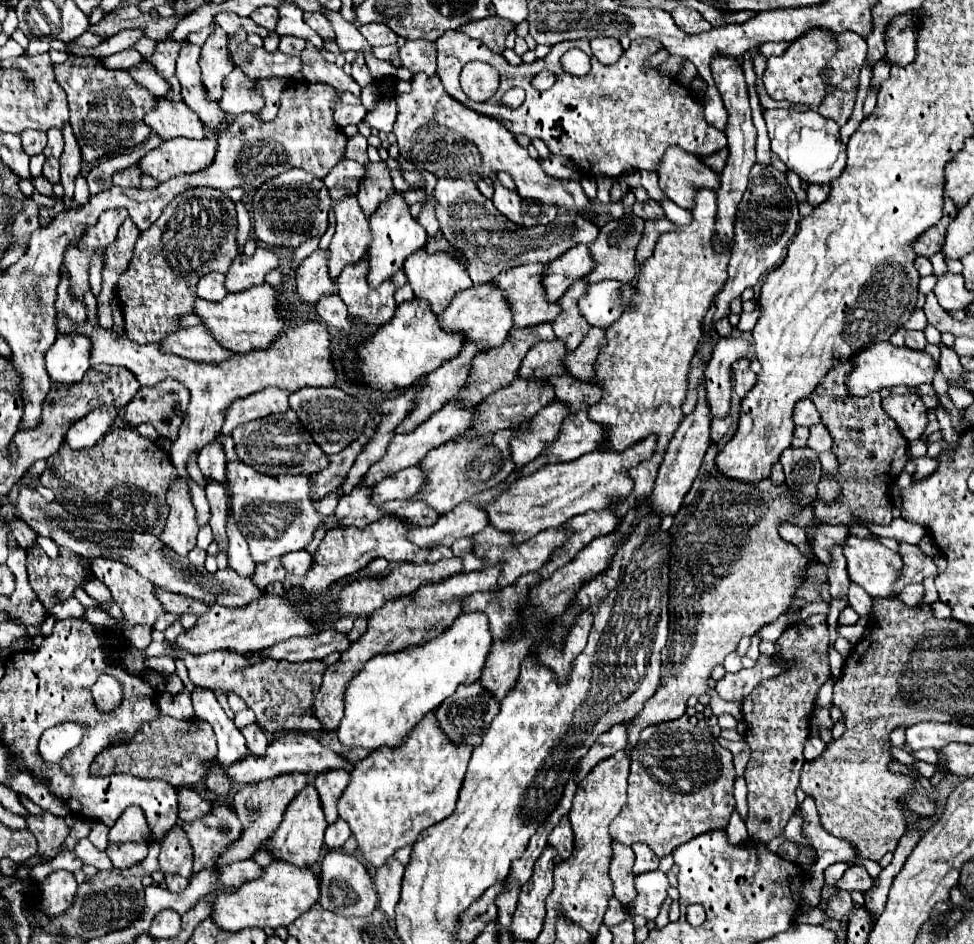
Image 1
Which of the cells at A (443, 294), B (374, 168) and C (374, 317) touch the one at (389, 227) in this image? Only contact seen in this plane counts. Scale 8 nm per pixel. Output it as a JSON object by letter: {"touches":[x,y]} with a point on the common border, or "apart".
{"A":{"touches":[410,255]},"B":{"touches":[381,203]},"C":{"touches":[366,276]}}

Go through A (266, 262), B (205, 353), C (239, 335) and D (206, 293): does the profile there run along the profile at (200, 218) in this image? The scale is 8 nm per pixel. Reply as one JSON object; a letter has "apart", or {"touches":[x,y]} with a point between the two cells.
{"A":{"touches":[230,264]},"B":{"touches":[168,335]},"C":{"touches":[192,304]},"D":{"touches":[203,275]}}

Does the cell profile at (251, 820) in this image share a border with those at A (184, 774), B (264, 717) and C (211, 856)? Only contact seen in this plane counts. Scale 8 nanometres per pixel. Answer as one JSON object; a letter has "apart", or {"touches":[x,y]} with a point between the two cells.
{"A":"apart","B":"apart","C":{"touches":[239,837]}}

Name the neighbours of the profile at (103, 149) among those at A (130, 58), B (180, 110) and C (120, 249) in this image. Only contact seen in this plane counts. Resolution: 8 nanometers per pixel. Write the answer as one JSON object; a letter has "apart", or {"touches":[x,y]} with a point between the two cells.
{"A":{"touches":[113,69]},"B":{"touches":[147,113]},"C":"apart"}

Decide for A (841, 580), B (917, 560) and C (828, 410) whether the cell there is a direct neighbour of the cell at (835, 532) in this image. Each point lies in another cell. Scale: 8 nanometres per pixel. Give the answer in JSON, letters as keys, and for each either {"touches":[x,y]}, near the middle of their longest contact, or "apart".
{"A":{"touches":[829,553]},"B":"apart","C":{"touches":[835,524]}}

